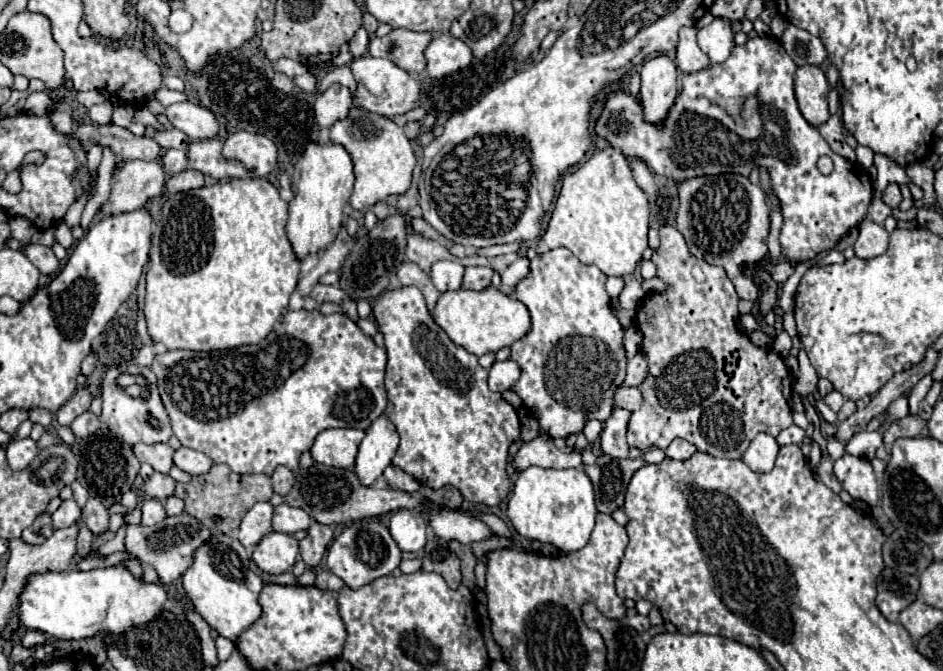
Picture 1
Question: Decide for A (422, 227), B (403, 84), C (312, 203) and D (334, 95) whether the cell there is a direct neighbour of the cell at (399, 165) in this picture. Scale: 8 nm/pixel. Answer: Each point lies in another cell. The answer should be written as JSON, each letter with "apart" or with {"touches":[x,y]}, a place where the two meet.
{"A":"apart","B":{"touches":[372,112]},"C":{"touches":[352,165]},"D":{"touches":[342,118]}}

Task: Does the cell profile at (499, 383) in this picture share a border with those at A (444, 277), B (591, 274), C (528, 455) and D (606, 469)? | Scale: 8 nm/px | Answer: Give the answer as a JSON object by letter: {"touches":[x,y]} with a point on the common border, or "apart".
{"A":"apart","B":{"touches":[520,371]},"C":"apart","D":"apart"}

